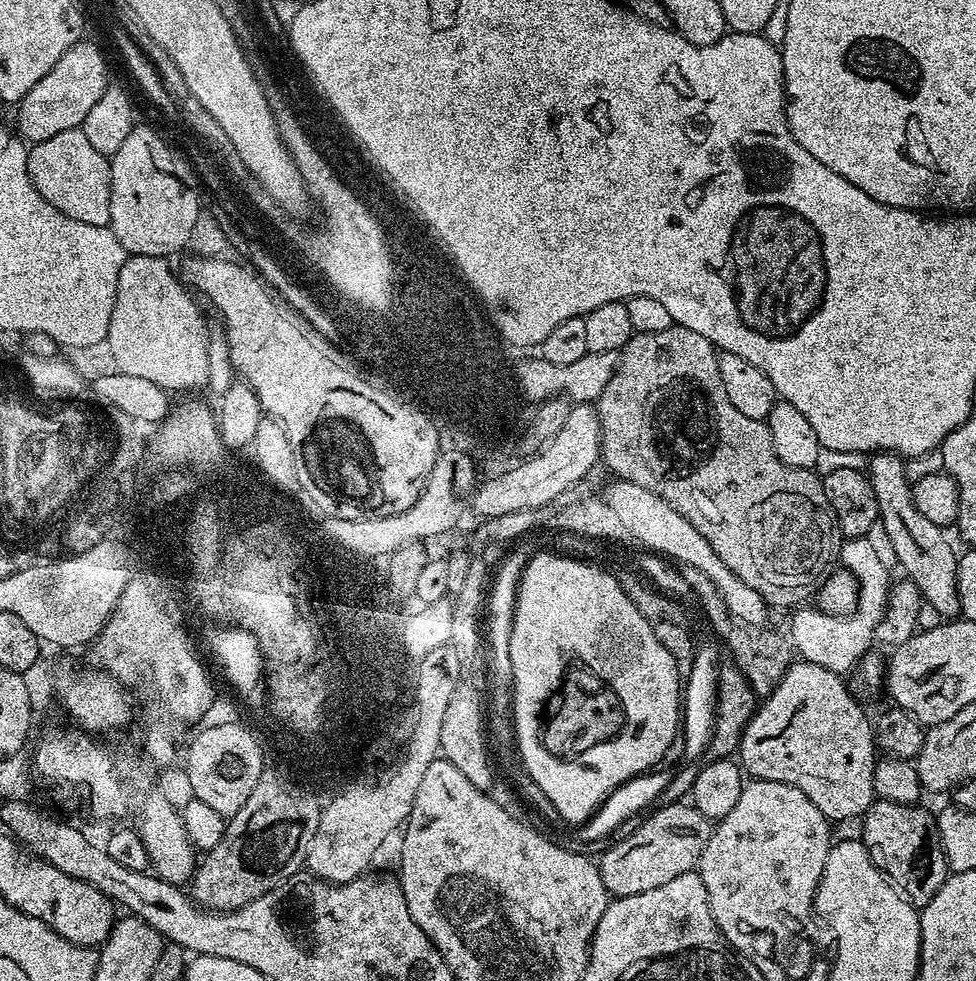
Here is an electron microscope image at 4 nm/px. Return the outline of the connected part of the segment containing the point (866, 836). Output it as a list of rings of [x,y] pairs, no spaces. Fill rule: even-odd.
[[[876,798],[863,817],[862,840],[876,867],[913,904],[928,904],[950,875],[940,845],[935,815],[931,811],[928,813],[924,806],[886,802]]]

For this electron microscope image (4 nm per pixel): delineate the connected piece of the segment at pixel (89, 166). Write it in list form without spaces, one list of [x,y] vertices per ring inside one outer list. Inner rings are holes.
[[[83,127],[62,130],[46,142],[31,145],[28,150],[28,173],[42,198],[62,210],[66,218],[86,222],[86,226],[110,225],[110,190],[112,189],[112,165],[109,157],[98,154],[86,139]]]

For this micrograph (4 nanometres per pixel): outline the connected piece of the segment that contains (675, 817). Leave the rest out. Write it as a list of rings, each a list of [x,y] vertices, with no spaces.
[[[688,802],[665,804],[649,811],[630,838],[616,842],[599,853],[600,877],[609,897],[642,894],[646,890],[654,890],[654,886],[671,882],[678,878],[678,874],[693,871],[699,865],[702,850],[706,850],[713,827],[713,821]]]

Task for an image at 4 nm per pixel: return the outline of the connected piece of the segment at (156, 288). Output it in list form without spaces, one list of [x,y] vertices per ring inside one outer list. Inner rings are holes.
[[[129,255],[125,257],[121,273],[118,274],[118,293],[115,294],[115,302],[113,313],[110,318],[110,327],[107,330],[107,338],[105,340],[106,349],[108,348],[110,356],[115,364],[114,368],[130,377],[149,379],[154,382],[159,388],[167,392],[174,392],[174,390],[182,390],[180,392],[194,392],[208,383],[208,354],[210,344],[210,334],[202,314],[194,302],[195,297],[189,292],[184,282],[179,278],[175,267],[171,266],[172,262],[167,257],[156,255]]]

